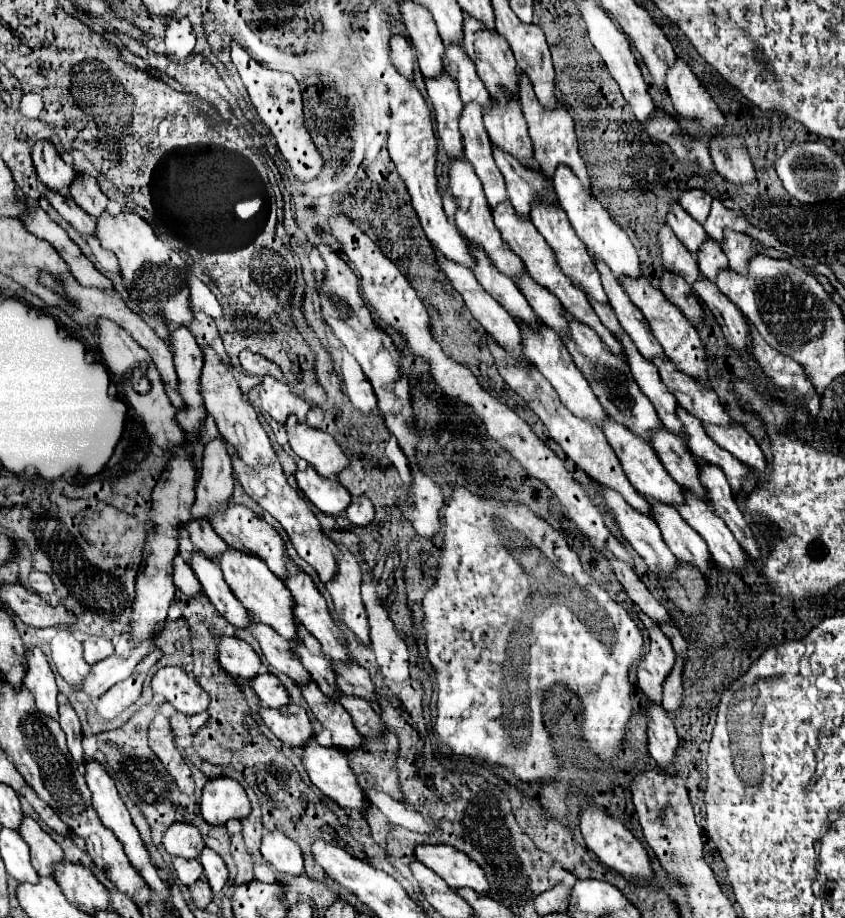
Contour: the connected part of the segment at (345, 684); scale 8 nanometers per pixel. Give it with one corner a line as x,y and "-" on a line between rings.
333,661
333,667
335,667
335,673
337,673
337,685
347,693
347,695
355,695
359,699
365,699
369,701
371,705
377,703
375,699
375,685
369,677
369,671
363,669
361,665
355,665
355,663
335,663

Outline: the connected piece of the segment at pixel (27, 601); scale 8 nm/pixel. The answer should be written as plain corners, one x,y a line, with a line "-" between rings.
3,585
1,601
11,609
23,623
31,627
55,627
55,625
73,625
77,621
75,613
63,605
53,607
37,593
27,591
23,585

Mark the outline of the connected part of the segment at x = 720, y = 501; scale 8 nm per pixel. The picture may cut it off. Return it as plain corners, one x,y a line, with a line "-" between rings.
713,463
699,465
699,479
701,479
701,485
707,491
707,499
709,499
711,507
713,507
713,511
727,523
727,527
733,531
739,545
753,559
759,557
759,545
753,539
753,533
751,533
741,509
737,507
737,503
735,503
735,499
731,495
731,487
729,487
721,467
717,467

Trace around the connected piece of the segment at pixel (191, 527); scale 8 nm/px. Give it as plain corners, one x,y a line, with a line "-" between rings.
191,521
183,529
191,533
191,541
195,549
201,551
203,555
209,555
209,559
215,559
217,555
221,555
221,551
229,549
229,545
205,521

